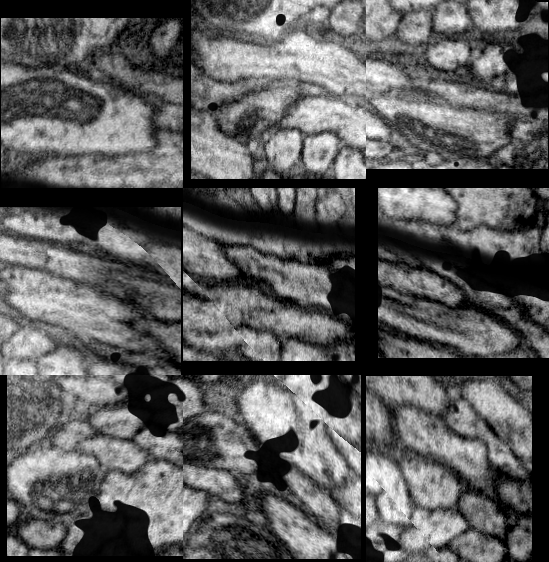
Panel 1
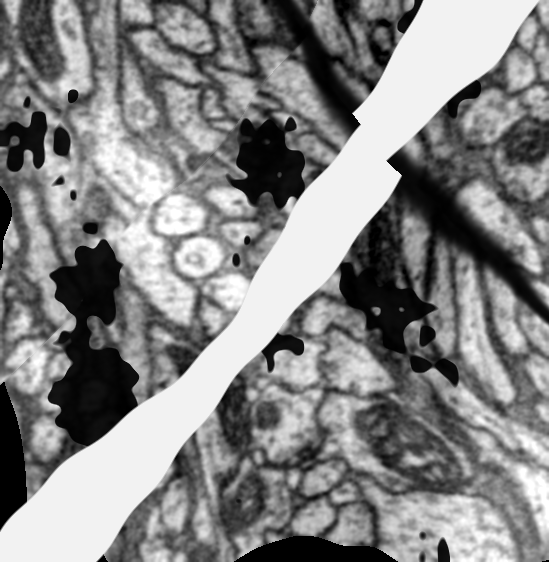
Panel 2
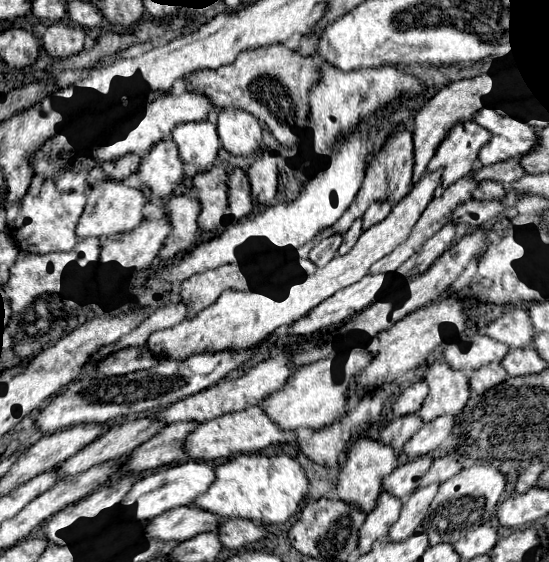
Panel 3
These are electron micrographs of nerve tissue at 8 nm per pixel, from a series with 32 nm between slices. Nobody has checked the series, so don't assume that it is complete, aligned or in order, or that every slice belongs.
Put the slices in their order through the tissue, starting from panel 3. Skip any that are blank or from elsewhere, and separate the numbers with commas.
3, 1, 2

